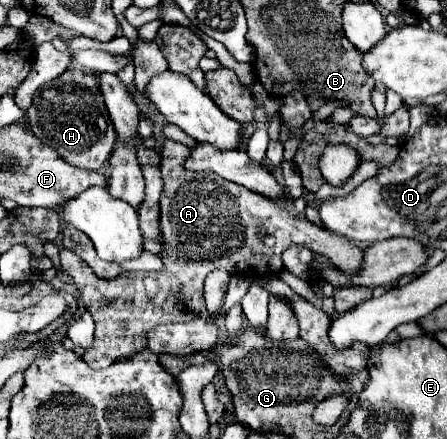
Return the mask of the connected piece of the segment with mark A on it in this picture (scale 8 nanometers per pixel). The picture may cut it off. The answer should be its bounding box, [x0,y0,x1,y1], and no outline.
[61,140,363,370]

